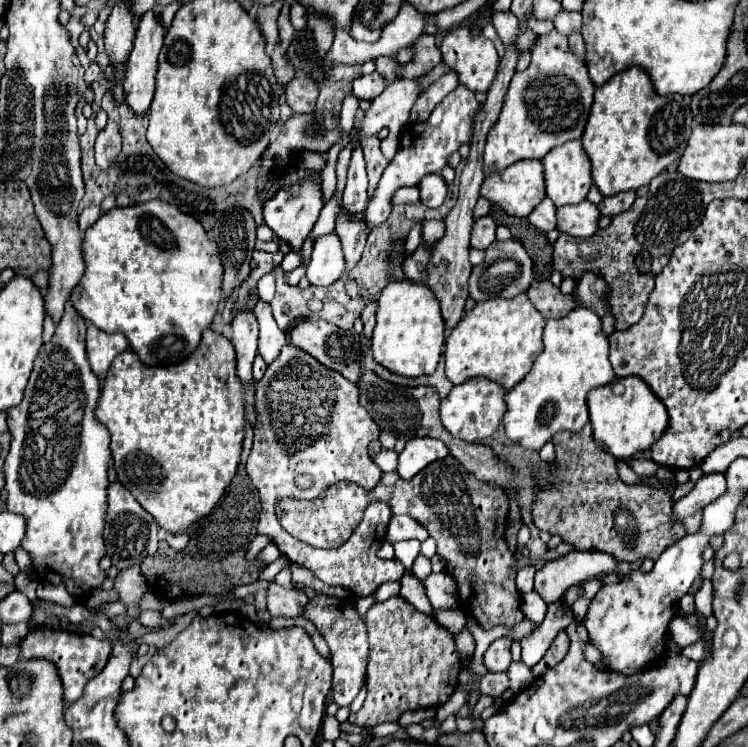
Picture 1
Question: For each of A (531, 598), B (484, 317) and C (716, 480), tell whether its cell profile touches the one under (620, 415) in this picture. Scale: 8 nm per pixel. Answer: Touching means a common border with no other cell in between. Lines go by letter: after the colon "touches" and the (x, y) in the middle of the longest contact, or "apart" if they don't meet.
A: apart
B: apart
C: apart

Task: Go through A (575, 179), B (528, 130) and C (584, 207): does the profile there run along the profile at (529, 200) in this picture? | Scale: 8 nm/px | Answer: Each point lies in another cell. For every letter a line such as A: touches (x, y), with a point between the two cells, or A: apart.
A: touches (544, 178)
B: touches (512, 164)
C: apart

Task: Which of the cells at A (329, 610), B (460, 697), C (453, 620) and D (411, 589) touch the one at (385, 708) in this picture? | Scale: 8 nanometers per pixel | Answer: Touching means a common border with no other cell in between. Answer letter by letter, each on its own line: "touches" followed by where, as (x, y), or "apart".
A: touches (368, 649)
B: touches (448, 698)
C: touches (442, 625)
D: touches (414, 606)

